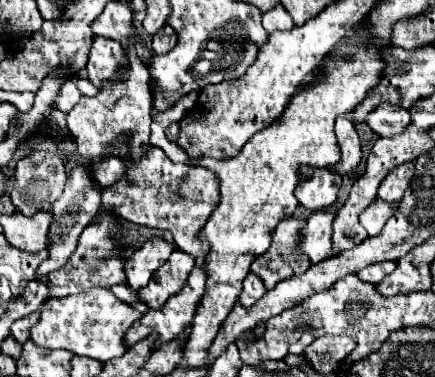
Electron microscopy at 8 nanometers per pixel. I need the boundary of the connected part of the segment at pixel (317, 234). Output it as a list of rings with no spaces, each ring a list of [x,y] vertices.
[[[321,210],[321,212],[313,212],[307,218],[307,228],[301,234],[299,246],[301,246],[301,252],[305,252],[313,264],[333,256],[331,234],[333,234],[335,216],[337,216],[337,212]]]

